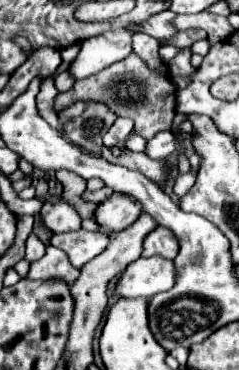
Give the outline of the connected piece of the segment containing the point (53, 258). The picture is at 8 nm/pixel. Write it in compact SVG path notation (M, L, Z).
M48 247L44 257L34 261L30 265L30 271L26 275L26 279L50 279L50 277L62 277L66 279L70 285L78 279L80 271L76 267L72 267L72 263L68 261L68 255L62 249L56 247Z

